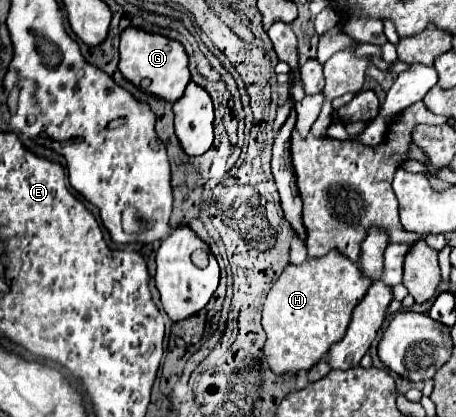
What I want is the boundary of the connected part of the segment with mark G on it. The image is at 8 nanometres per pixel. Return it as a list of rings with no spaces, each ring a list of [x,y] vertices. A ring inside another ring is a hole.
[[[127,28],[121,34],[121,46],[119,46],[119,70],[123,74],[125,80],[129,80],[131,84],[139,86],[141,80],[151,80],[147,94],[165,100],[165,102],[175,102],[183,96],[191,76],[189,76],[189,66],[187,66],[187,54],[185,48],[179,42],[171,42],[165,36],[159,34],[145,34],[143,30],[137,28]]]

